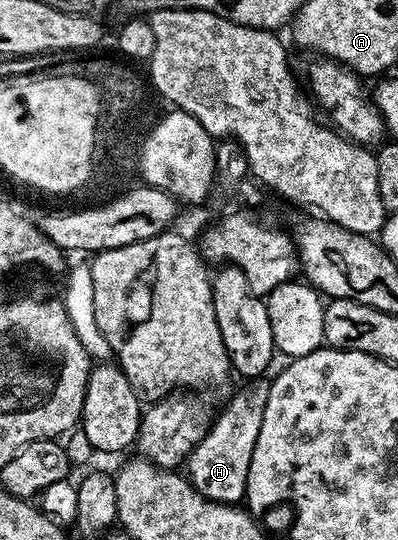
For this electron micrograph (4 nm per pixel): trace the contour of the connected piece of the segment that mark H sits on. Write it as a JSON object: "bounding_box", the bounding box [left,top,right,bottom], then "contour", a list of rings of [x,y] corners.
{"bounding_box":[185,378,269,502],"contour":[[[255,378],[244,384],[247,385],[226,401],[228,404],[224,406],[223,413],[214,417],[211,427],[185,461],[187,479],[205,500],[231,502],[236,499],[235,495],[239,495],[239,498],[247,495],[249,462],[253,458],[253,446],[257,446],[269,384],[263,378]]]}

